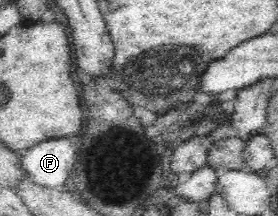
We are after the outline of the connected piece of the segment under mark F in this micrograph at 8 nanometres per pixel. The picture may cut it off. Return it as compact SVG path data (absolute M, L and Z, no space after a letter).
M50 137L19 152L23 168L35 184L66 189L78 149L67 137Z

